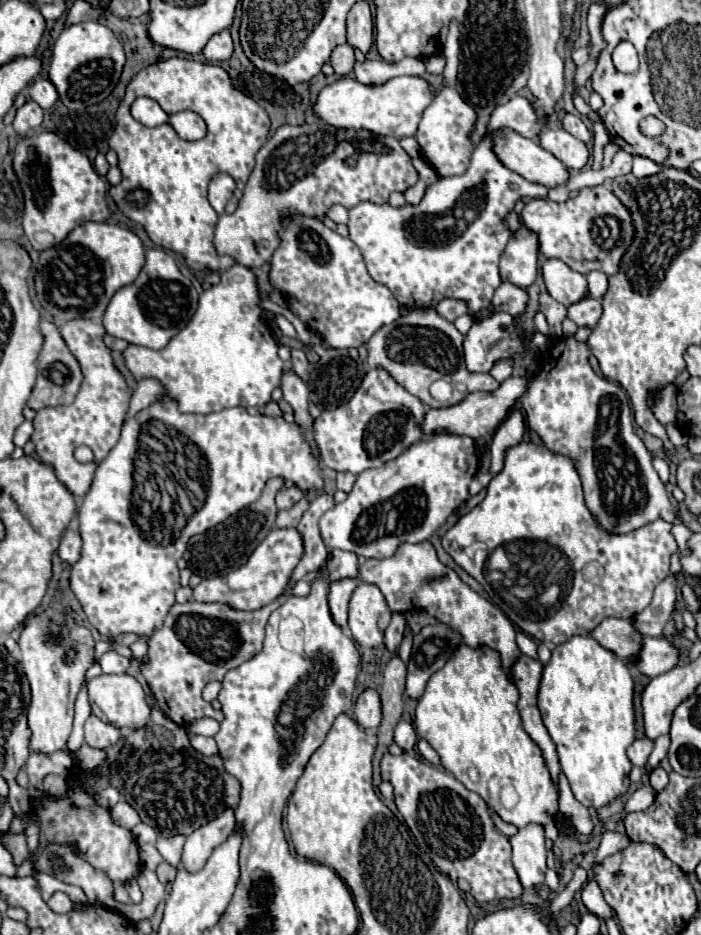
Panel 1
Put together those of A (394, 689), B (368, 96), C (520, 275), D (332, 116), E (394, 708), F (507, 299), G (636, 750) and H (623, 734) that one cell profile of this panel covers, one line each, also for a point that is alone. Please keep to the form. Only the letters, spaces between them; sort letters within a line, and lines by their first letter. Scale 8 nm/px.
A E
B D
C
F
G
H

